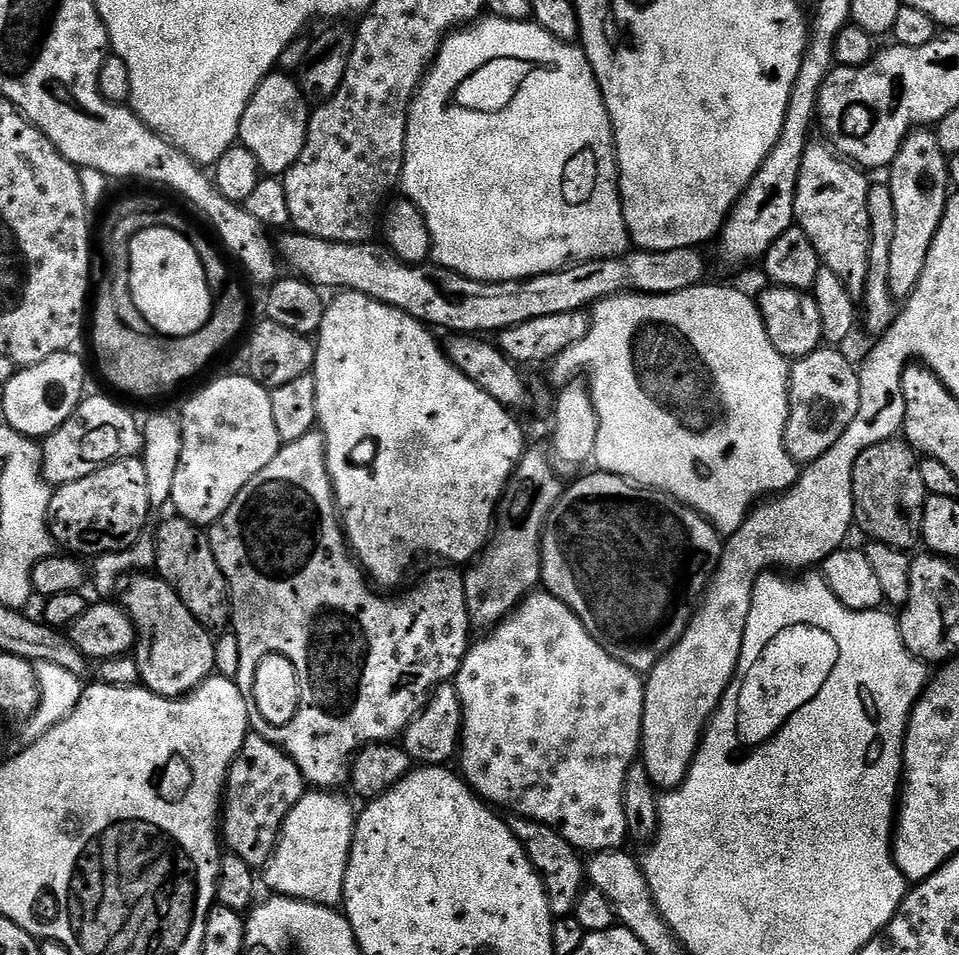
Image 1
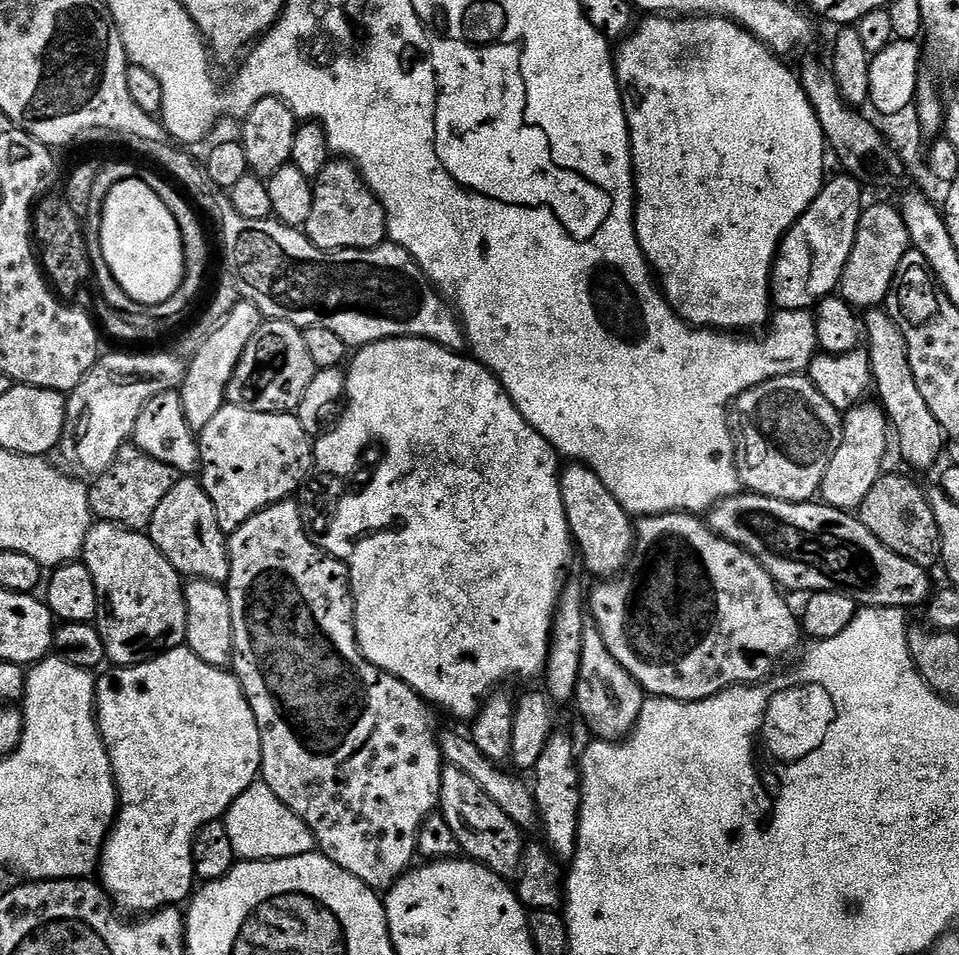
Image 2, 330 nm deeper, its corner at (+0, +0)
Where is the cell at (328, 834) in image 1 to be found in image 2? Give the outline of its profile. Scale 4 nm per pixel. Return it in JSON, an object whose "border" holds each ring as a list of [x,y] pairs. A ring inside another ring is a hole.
{"border":[[[257,782],[246,789],[235,802],[228,807],[227,812],[222,817],[226,830],[230,834],[230,842],[234,842],[234,850],[241,861],[249,860],[285,860],[286,858],[298,858],[305,856],[307,852],[316,848],[316,837],[262,782]]]}

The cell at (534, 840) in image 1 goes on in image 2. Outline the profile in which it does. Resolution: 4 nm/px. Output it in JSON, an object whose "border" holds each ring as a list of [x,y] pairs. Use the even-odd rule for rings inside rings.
{"border":[[[449,767],[441,771],[438,812],[454,832],[460,851],[467,859],[485,864],[494,874],[505,878],[515,877],[519,872],[525,833],[472,781],[470,774],[462,774],[462,770]]]}

